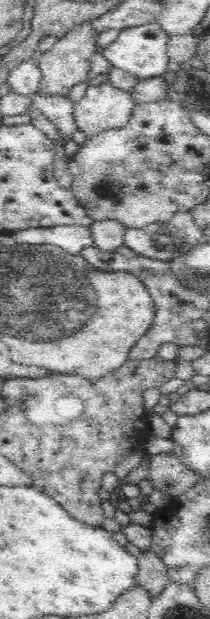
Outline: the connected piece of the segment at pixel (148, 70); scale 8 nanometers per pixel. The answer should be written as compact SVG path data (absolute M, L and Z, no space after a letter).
M150 22L120 30L119 36L102 53L112 67L128 71L138 79L150 79L164 76L169 71L168 41L170 36L157 22Z

